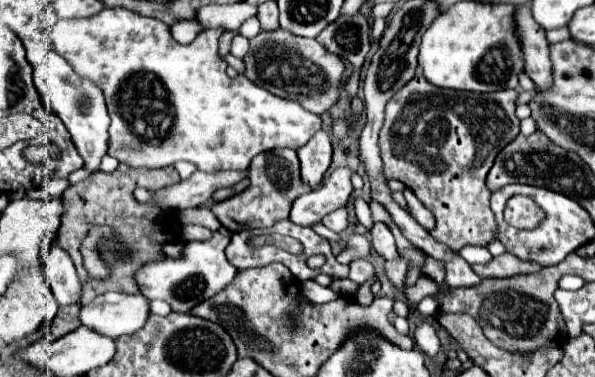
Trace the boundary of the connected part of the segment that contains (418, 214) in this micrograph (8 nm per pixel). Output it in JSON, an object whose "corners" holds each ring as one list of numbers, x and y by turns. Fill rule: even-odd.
{"corners":[[406,187,404,189,404,197,406,197,406,203,408,203,408,211,410,211,410,215,420,223,420,225,424,225,428,231,432,231,435,227,435,218,418,199,416,199,416,195]]}

